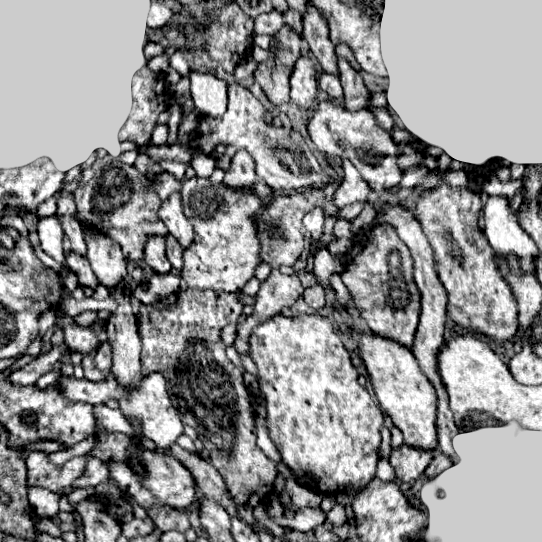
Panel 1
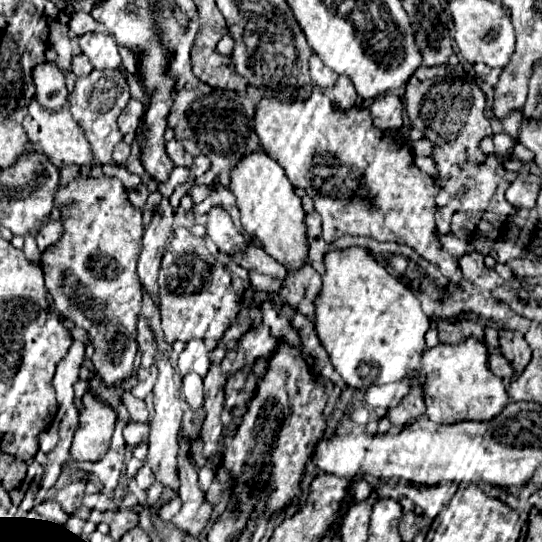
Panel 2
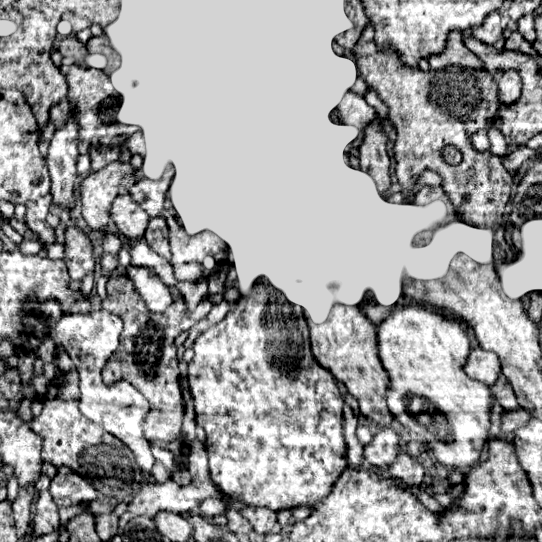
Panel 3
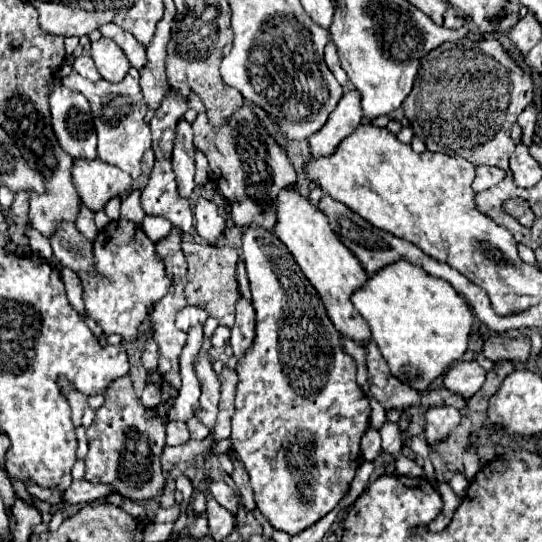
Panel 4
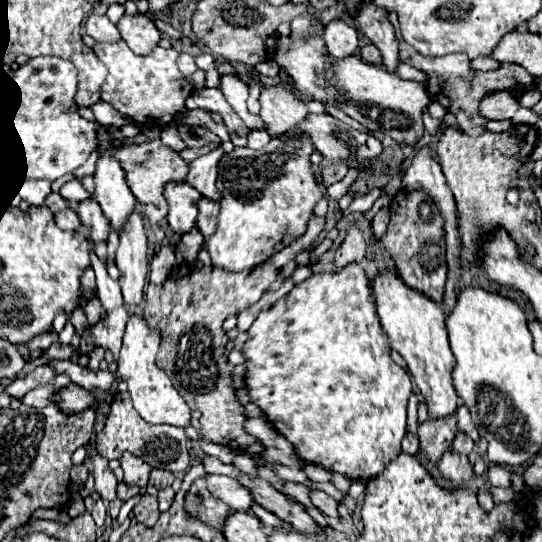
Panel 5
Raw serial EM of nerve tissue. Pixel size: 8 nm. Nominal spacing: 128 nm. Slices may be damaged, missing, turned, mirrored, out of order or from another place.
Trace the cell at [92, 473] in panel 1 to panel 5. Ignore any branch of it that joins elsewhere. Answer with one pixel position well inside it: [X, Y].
[133, 472]

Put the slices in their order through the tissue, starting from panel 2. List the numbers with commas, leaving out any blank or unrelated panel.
2, 4, 3, 5, 1

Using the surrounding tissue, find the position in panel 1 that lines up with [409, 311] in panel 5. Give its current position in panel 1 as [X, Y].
[377, 345]

